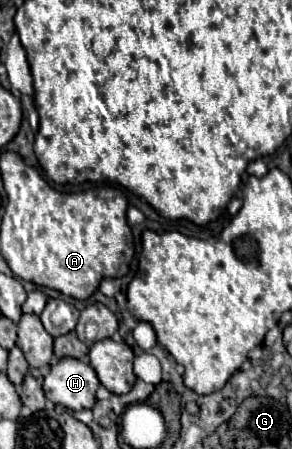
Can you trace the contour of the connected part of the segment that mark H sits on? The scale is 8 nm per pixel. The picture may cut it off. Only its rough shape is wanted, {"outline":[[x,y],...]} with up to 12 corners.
{"outline":[[62,357],[44,377],[44,393],[70,411],[90,409],[96,371]]}

